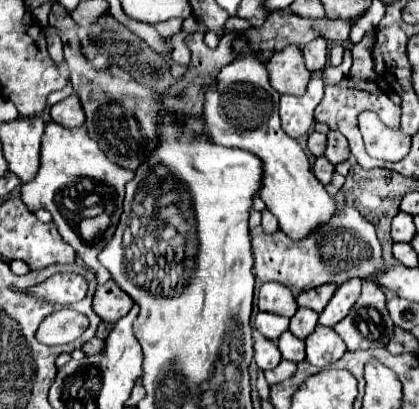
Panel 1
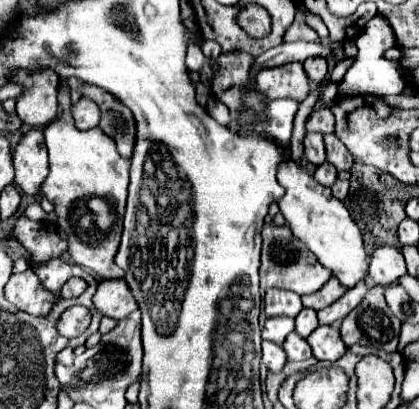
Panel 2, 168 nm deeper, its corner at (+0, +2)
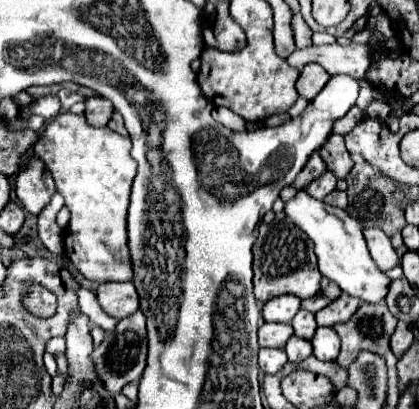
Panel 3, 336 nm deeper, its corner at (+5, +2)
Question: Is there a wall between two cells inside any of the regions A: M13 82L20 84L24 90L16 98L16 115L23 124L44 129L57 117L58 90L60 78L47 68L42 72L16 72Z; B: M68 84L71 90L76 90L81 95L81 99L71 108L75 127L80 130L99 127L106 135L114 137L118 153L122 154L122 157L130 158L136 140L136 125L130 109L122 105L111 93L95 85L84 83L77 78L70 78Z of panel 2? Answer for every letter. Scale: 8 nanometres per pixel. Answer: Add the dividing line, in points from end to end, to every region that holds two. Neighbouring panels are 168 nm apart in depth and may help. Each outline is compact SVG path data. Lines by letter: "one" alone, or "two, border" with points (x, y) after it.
A: one
B: two, border (81, 98), (90, 98), (98, 106), (100, 117), (98, 126)

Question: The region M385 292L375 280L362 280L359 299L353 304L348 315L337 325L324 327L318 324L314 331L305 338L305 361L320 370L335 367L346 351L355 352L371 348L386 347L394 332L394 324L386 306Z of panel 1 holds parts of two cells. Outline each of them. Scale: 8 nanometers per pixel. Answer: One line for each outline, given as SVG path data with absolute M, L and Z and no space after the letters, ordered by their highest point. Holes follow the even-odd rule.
M362 280L359 299L353 304L348 315L341 319L333 330L343 339L348 351L355 352L371 348L386 347L394 332L394 324L386 306L385 292L375 280Z
M318 324L305 342L305 361L320 370L335 367L337 361L348 351L347 346L332 327Z

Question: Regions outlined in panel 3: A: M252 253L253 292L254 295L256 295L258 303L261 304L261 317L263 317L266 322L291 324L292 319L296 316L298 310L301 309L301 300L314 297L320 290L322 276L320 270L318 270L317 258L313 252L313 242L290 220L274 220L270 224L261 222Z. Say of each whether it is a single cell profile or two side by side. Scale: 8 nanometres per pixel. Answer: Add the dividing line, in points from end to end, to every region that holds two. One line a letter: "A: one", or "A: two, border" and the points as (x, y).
A: two, border (301, 299), (298, 296), (286, 293), (273, 296), (260, 303)

